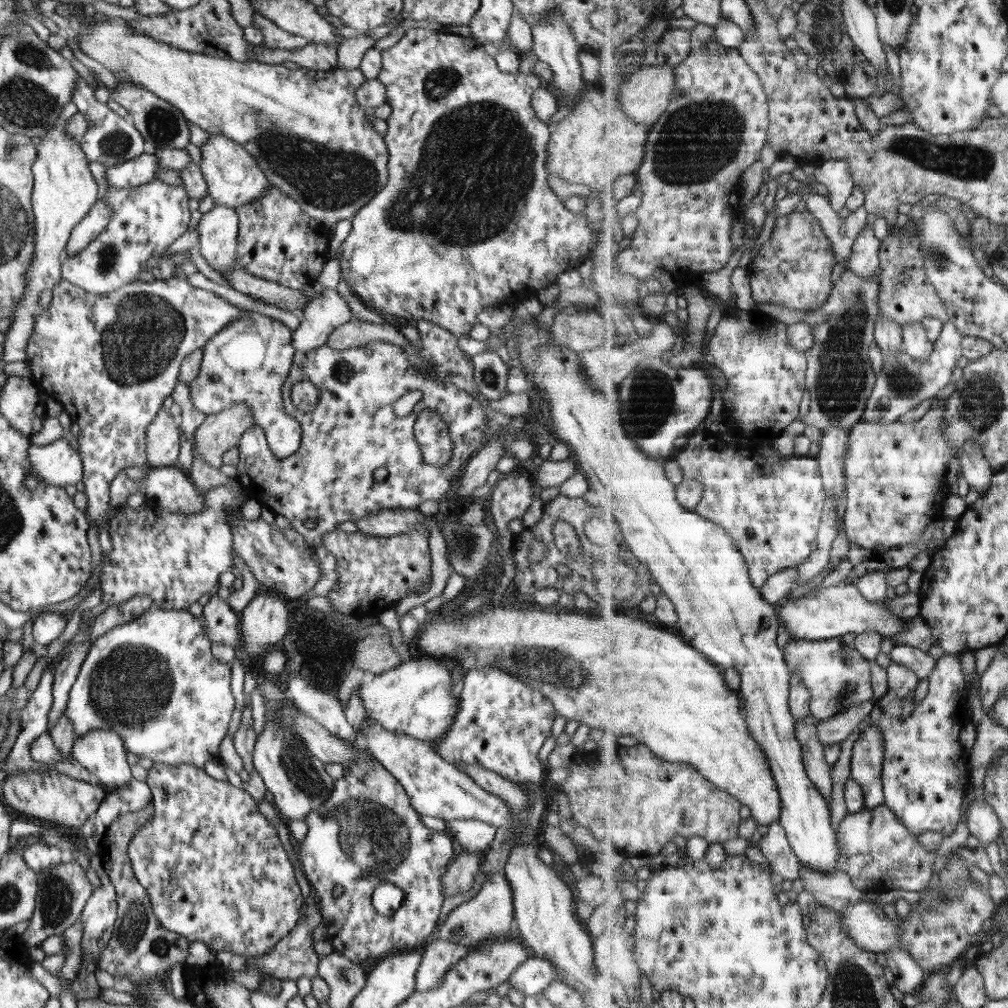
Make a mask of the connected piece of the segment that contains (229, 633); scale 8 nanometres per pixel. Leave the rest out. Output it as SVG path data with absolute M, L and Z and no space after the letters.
M218 592L212 594L208 603L203 606L203 616L206 620L205 634L211 642L230 644L237 651L241 648L242 630L238 624L238 616L228 602L218 596Z

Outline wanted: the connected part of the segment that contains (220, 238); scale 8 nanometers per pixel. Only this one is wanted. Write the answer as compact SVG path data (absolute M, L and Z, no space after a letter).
M215 205L198 224L200 252L212 269L225 273L236 264L239 219L234 209Z

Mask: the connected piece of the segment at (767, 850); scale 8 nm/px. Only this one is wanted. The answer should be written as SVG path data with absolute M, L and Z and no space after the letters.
M781 820L770 826L770 832L761 841L761 850L773 865L775 872L782 875L786 882L802 877L803 861L798 856Z

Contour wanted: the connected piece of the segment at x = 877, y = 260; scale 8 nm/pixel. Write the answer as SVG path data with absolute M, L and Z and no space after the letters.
M866 225L855 245L855 252L849 265L861 278L874 279L883 271L883 240L876 236L876 228Z

